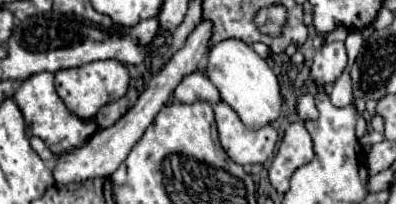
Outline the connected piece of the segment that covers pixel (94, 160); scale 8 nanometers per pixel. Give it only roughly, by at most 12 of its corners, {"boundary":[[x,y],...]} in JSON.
{"boundary":[[212,23],[154,75],[136,105],[58,157],[58,185],[110,177],[206,55]]}

